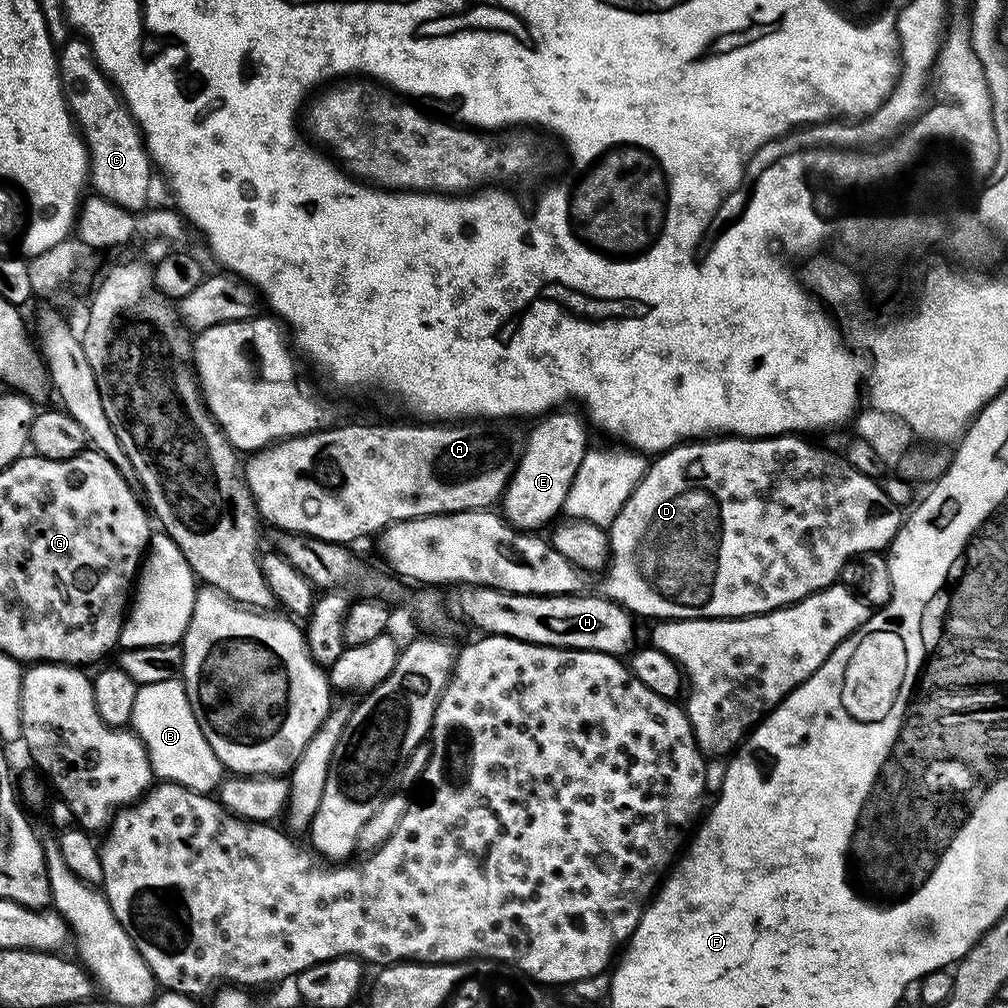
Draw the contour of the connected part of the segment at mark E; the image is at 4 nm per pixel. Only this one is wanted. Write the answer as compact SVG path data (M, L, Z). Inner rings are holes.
M568 410L553 411L539 421L540 432L527 437L524 455L512 474L512 481L504 490L502 515L517 530L523 529L527 525L524 523L535 516L550 520L556 511L564 508L574 474L584 460L584 453L590 448L590 444L584 441L584 428L579 418L572 412L564 411Z

